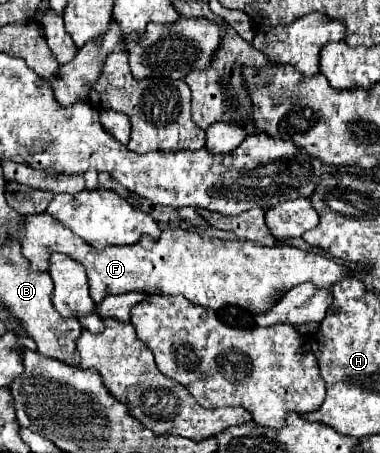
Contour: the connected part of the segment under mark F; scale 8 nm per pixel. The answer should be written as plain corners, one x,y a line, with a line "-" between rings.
38,213
38,215
26,215
24,231
18,237
22,243
22,255
30,261
32,269
36,269
36,271
46,271
48,249
64,253
64,255
72,257
74,261
78,261
86,269
90,297
94,299
94,303
100,303
108,295
130,293
130,291
148,293
148,295
164,293
164,295
184,295
188,301
192,301
192,305
200,305
200,307
206,307
212,311
218,311
226,305
238,305
238,307
244,307
258,315
258,313
270,311
284,291
288,291
300,283
312,281
318,289
328,289
336,281
354,277
354,273
350,269
340,267
332,259
316,255
316,253
308,253
308,251
292,247
292,245
278,243
274,247
264,247
264,245
256,245
252,241
238,241
238,239
224,241
224,239
216,239
216,237
200,237
198,233
190,233
180,227
164,229
157,240
142,237
136,245
108,247
108,249
96,251
88,243
84,243
80,237
76,237
70,229
60,225
60,221
56,221
54,217
48,217
48,213

